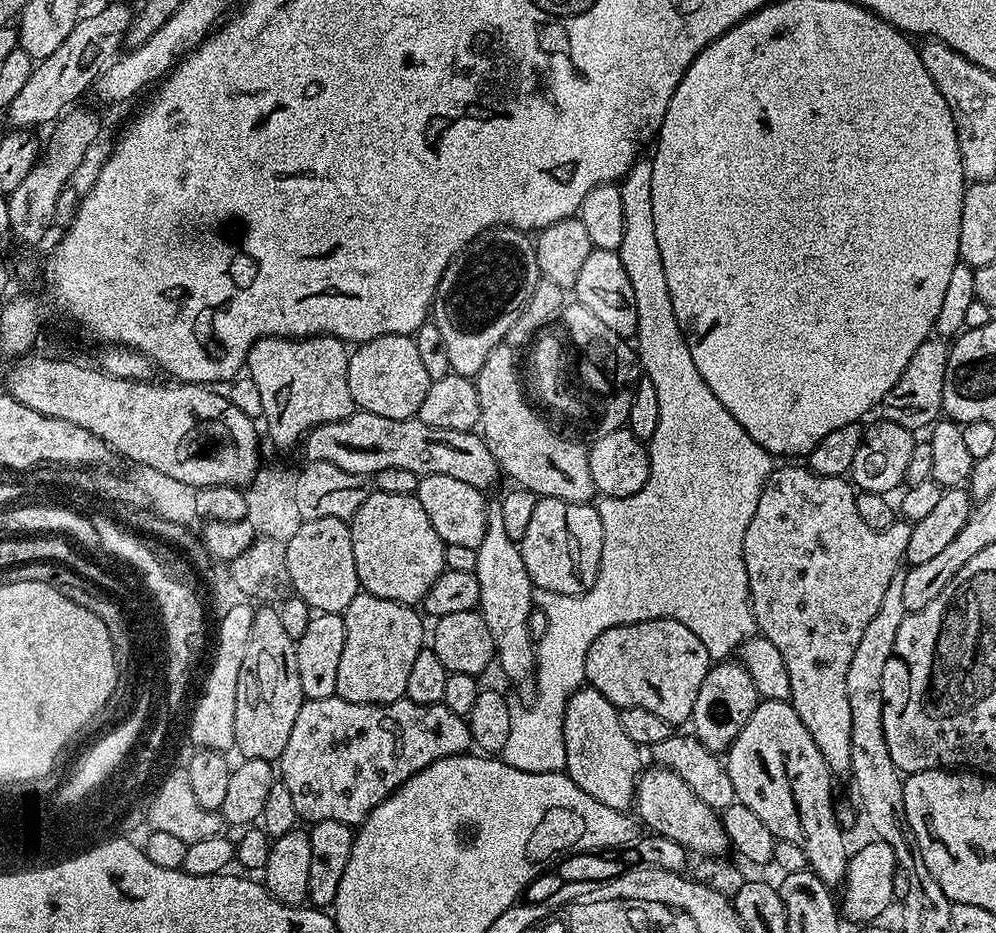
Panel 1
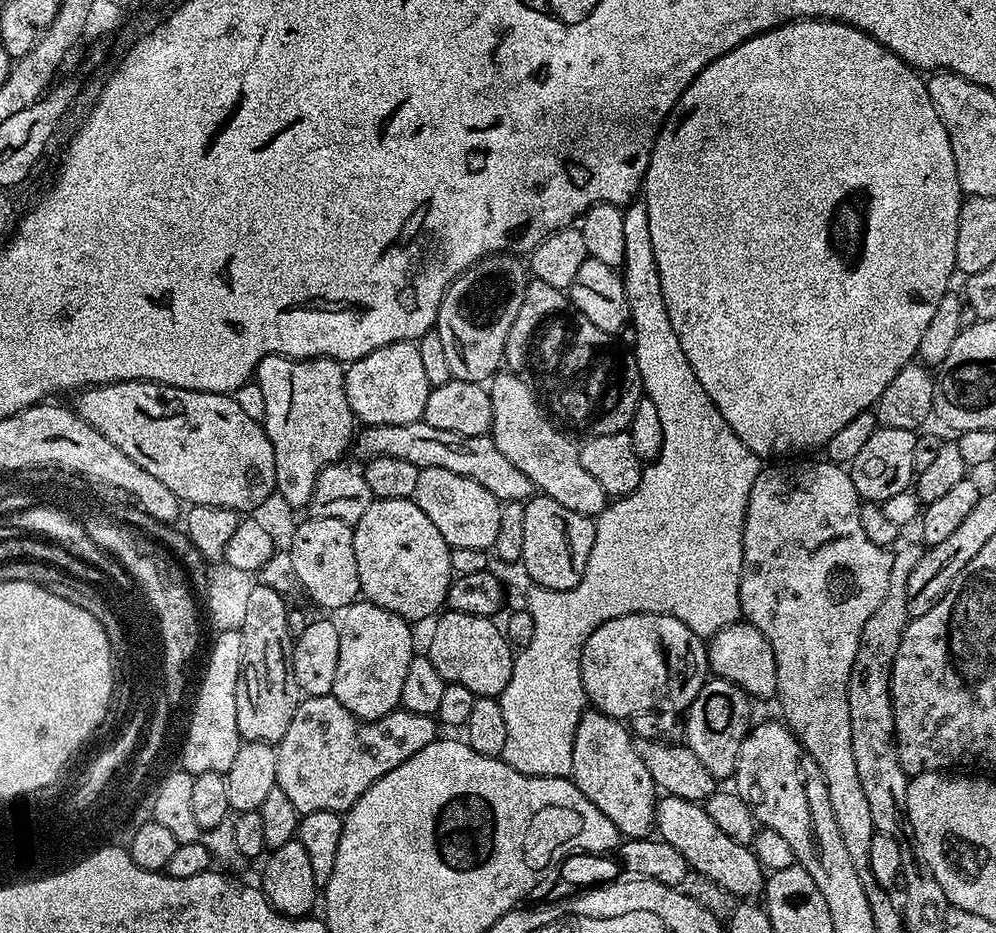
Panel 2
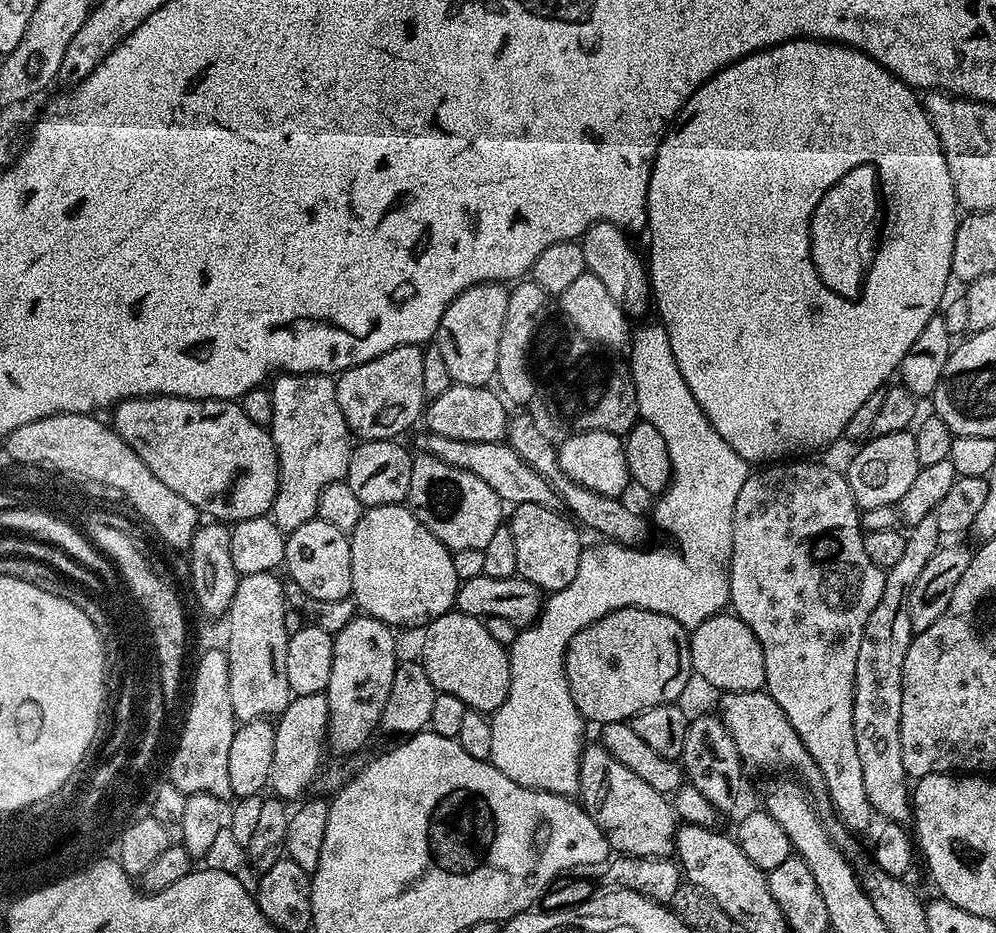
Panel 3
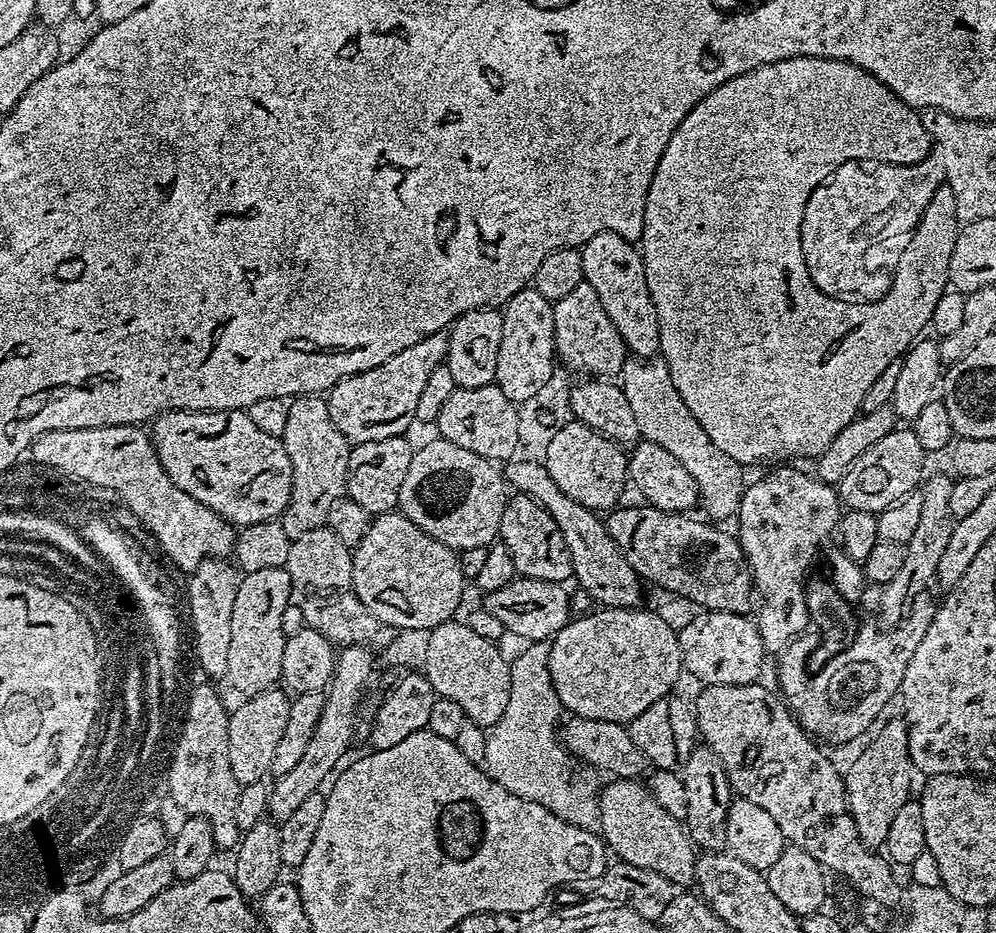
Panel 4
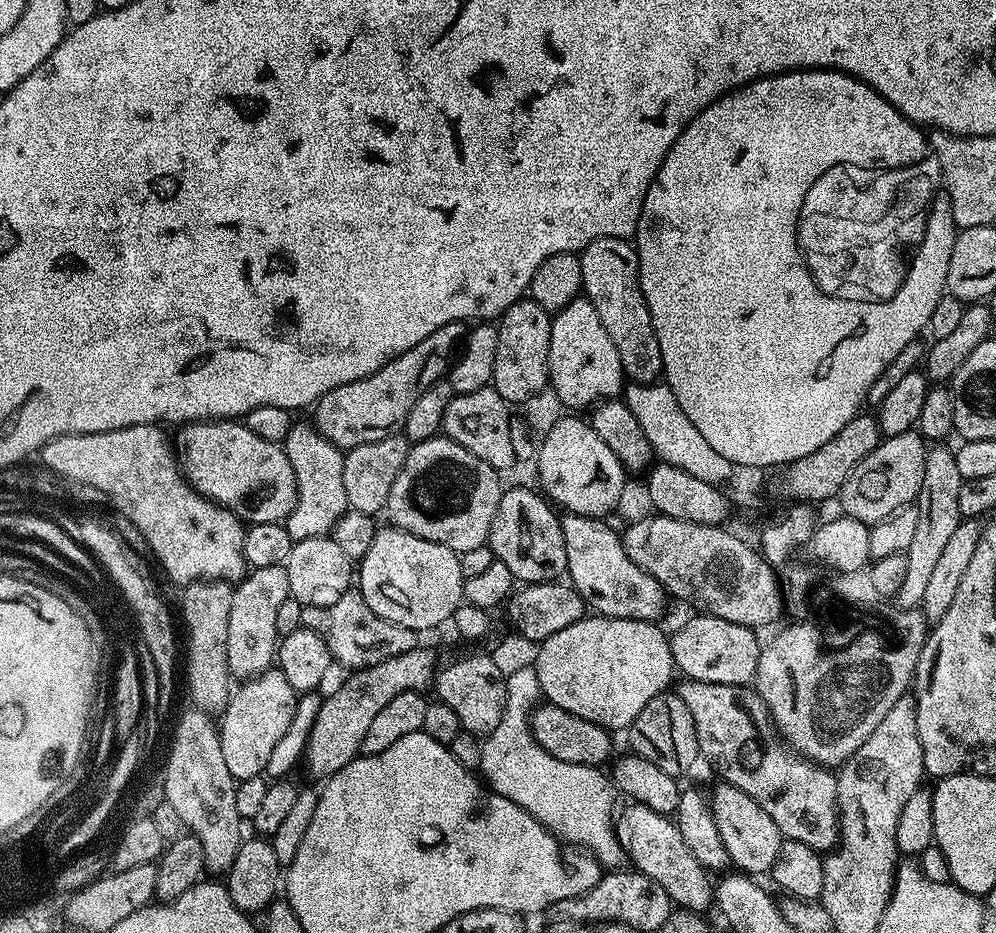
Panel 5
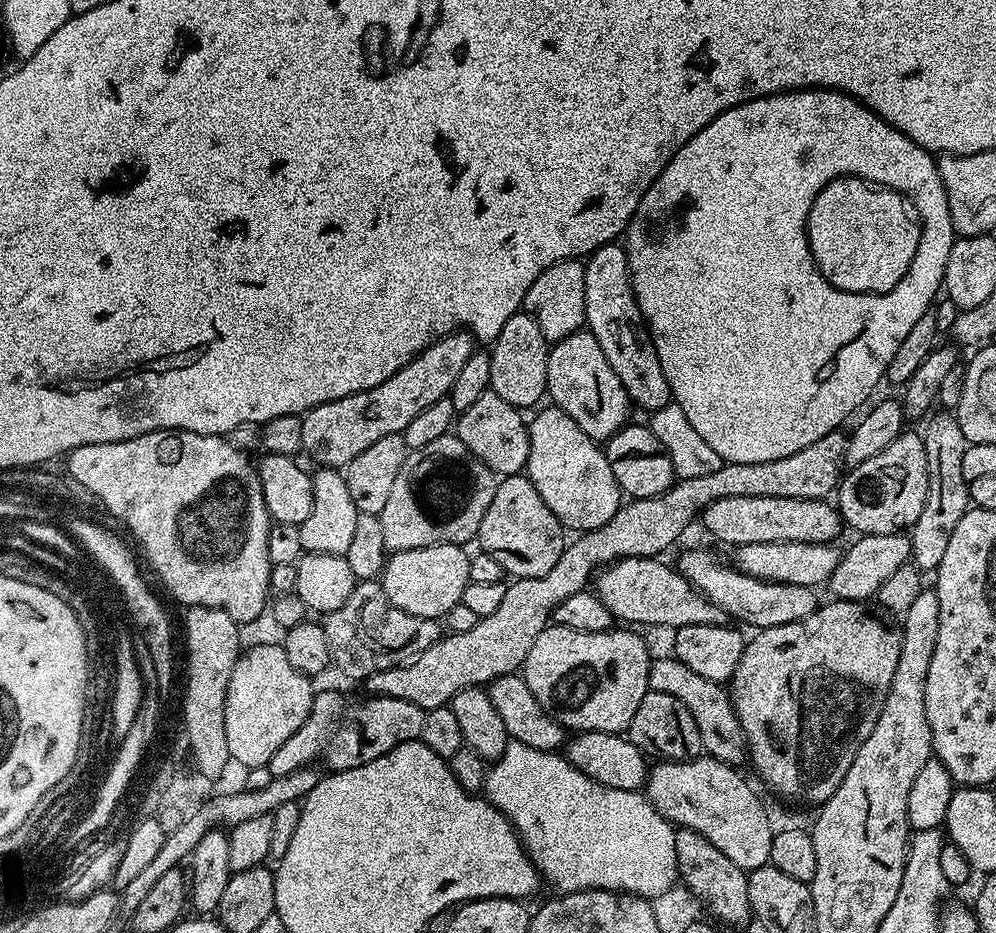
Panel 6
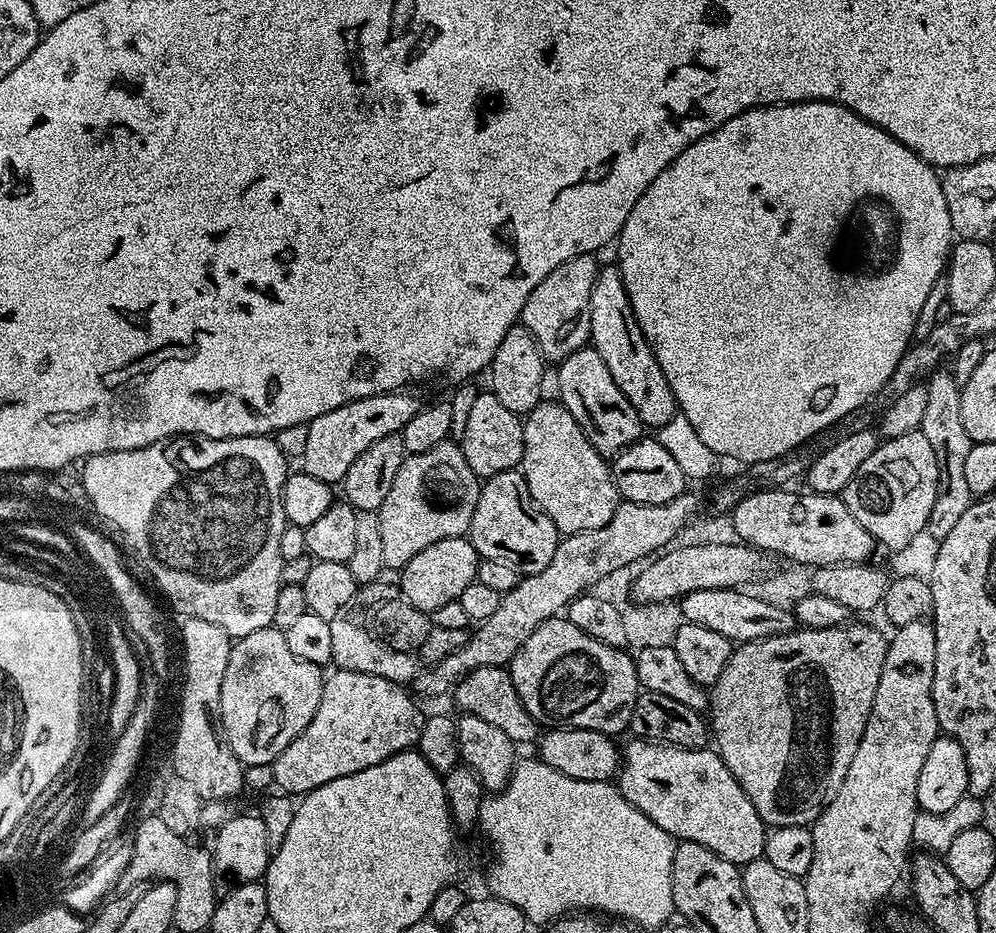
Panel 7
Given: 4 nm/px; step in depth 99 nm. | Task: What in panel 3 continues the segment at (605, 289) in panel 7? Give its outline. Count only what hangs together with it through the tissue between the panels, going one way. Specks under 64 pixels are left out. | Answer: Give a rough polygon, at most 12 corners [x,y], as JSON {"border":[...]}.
{"border":[[618,226],[584,231],[586,269],[624,315],[650,308],[645,261]]}

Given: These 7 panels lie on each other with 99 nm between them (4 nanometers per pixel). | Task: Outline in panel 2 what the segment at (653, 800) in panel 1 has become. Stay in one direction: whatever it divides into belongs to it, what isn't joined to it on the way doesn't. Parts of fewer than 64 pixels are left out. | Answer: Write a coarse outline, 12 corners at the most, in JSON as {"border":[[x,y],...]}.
{"border":[[661,795],[654,828],[733,898],[766,883],[749,845],[703,803]]}

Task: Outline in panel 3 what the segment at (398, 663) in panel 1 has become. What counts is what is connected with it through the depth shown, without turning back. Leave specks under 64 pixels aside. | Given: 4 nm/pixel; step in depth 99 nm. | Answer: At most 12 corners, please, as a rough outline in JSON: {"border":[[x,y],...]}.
{"border":[[367,614],[332,638],[327,747],[380,728],[396,636]]}

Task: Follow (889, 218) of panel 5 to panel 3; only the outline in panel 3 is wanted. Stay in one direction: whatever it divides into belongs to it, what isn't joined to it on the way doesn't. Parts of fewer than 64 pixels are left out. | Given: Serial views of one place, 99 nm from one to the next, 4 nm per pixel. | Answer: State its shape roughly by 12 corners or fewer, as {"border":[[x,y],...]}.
{"border":[[854,166],[818,202],[812,261],[861,295],[878,255],[882,180]]}

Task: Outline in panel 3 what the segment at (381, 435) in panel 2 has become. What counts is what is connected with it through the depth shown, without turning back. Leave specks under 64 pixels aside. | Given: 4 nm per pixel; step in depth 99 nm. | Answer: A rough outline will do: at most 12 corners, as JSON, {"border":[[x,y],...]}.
{"border":[[428,432],[425,453],[478,474],[505,505],[561,507],[508,443]]}

